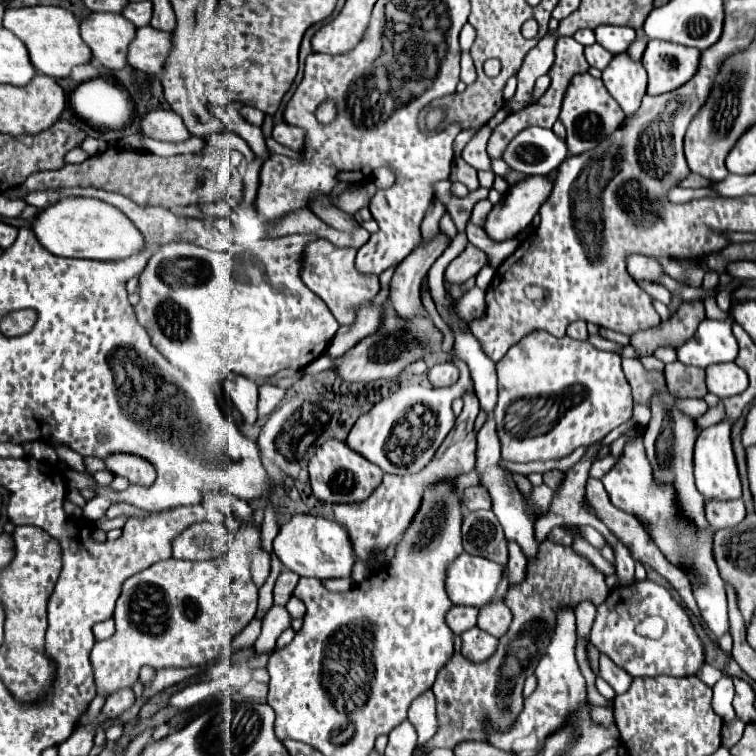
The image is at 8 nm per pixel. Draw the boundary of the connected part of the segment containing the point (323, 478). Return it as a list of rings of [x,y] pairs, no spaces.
[[[329,439],[317,447],[313,459],[309,461],[309,483],[313,495],[323,503],[355,503],[365,501],[373,489],[381,483],[383,471],[369,463],[365,457],[349,449],[343,441]]]

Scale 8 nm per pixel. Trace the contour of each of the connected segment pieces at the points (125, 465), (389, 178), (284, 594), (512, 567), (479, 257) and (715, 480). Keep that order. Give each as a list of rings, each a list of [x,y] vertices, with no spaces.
[[[111,455],[105,459],[105,463],[111,473],[125,477],[131,485],[149,487],[157,477],[153,465],[135,455]]]
[[[381,167],[374,171],[373,182],[377,188],[388,189],[395,183],[395,176],[389,169]]]
[[[283,569],[283,575],[277,577],[275,581],[275,589],[273,589],[273,597],[275,597],[275,603],[277,605],[287,605],[287,601],[291,599],[291,593],[293,593],[293,587],[297,585],[299,581],[299,575],[289,571],[289,569]]]
[[[507,541],[507,549],[509,549],[509,563],[507,563],[509,583],[517,585],[517,583],[521,583],[525,579],[527,557],[525,557],[525,553],[521,553],[521,547],[515,541]]]
[[[469,243],[465,247],[465,251],[457,259],[453,259],[449,263],[449,267],[445,269],[445,283],[449,283],[449,285],[463,285],[471,277],[475,277],[485,263],[487,263],[485,253]]]
[[[725,419],[713,427],[701,429],[695,441],[695,483],[705,499],[739,499],[741,481],[731,447],[731,423]]]

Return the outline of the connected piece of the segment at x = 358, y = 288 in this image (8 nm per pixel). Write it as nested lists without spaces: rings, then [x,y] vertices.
[[[317,239],[301,257],[301,279],[327,305],[339,325],[351,325],[355,307],[361,301],[373,301],[379,293],[379,277],[363,275],[355,269],[355,253],[357,249],[339,249],[325,239]]]

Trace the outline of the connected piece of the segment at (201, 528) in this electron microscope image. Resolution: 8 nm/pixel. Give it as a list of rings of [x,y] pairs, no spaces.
[[[195,523],[181,533],[173,541],[173,557],[175,559],[215,559],[223,555],[229,547],[229,533],[225,525],[211,523]]]

